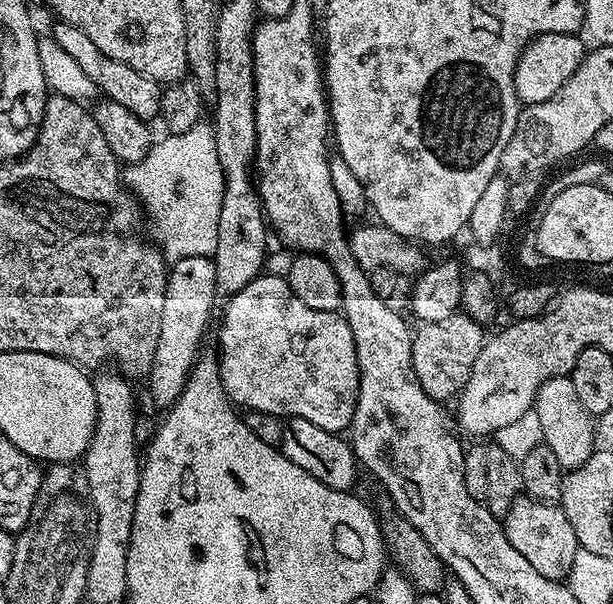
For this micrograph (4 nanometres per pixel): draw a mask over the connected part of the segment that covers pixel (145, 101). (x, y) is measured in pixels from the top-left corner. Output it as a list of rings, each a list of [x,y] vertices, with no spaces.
[[[61,22],[55,23],[55,25],[52,35],[60,46],[60,50],[65,50],[79,64],[80,70],[84,70],[84,74],[88,74],[88,78],[92,78],[92,82],[96,82],[99,93],[105,99],[120,102],[120,106],[124,106],[124,110],[128,110],[136,118],[147,122],[153,121],[153,116],[155,119],[161,113],[162,88],[157,80],[132,70],[132,66],[128,66],[124,62],[108,58],[108,54],[101,52],[92,42],[92,38],[88,38],[88,34],[84,34],[84,30],[76,30],[76,26]]]

